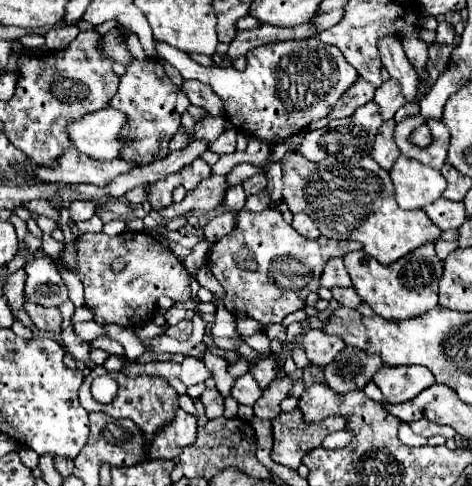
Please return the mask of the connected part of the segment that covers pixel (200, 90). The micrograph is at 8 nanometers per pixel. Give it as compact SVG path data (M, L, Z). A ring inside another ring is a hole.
M186 80L182 86L182 92L190 98L194 106L204 108L210 116L224 116L224 104L208 84L198 80Z

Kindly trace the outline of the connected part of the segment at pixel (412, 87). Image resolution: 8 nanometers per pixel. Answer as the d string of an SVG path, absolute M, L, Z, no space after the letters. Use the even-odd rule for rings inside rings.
M384 36L378 40L378 50L380 50L380 58L384 68L388 70L390 78L396 78L402 84L404 90L404 98L408 102L414 102L416 98L416 86L418 86L418 74L414 70L414 66L408 62L400 38L396 36Z

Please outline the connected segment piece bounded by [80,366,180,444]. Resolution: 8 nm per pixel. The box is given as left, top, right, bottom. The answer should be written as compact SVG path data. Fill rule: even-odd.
M96 366L96 368L84 378L82 388L80 388L80 404L82 404L88 412L106 412L106 414L110 414L110 416L114 416L114 418L130 418L132 422L136 422L136 424L140 426L140 430L144 430L144 438L146 438L148 444L152 444L156 432L158 432L162 426L166 426L166 424L174 418L174 414L176 414L176 410L178 410L178 398L180 398L180 396L176 394L176 390L174 390L164 378L146 376L146 374L128 376L128 374L124 374L124 372L108 372L108 370L102 368L102 366ZM104 374L112 376L112 378L118 380L118 384L120 384L118 396L116 396L114 402L110 402L110 404L100 404L100 402L96 402L96 400L92 398L92 394L90 394L90 382L92 382L96 376L104 376Z

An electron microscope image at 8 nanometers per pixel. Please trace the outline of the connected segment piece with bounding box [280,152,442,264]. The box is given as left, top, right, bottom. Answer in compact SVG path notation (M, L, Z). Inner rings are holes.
M288 152L280 160L282 164L282 182L284 182L284 202L292 214L304 212L318 226L320 234L334 240L358 240L366 254L376 258L380 264L392 264L404 254L412 252L416 246L438 240L440 228L432 226L432 220L424 214L424 210L402 210L394 200L394 186L390 174L384 172L370 156L364 158L344 158L344 156L328 156L324 162L310 162L300 152Z

